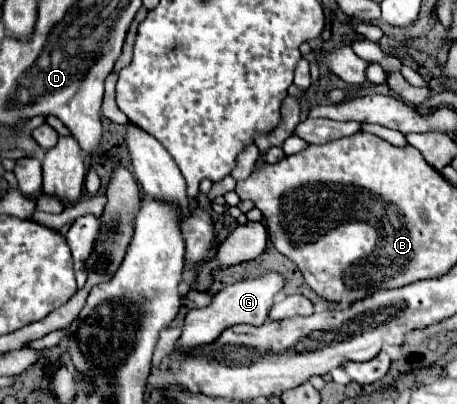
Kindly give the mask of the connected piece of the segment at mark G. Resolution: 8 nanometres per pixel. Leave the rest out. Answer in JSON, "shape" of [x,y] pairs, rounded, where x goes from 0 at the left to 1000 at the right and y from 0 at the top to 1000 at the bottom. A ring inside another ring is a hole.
{"shape":[[[575,676],[575,681],[554,681],[536,686],[519,700],[492,705],[484,720],[466,725],[466,740],[453,760],[444,765],[418,765],[405,785],[400,800],[400,829],[387,844],[400,864],[435,859],[466,849],[475,829],[484,829],[488,814],[519,804],[519,800],[545,800],[545,804],[575,804],[589,790],[589,770],[597,760],[602,730],[624,710],[624,686],[615,676]]]}

